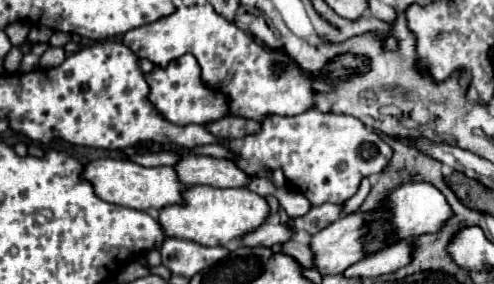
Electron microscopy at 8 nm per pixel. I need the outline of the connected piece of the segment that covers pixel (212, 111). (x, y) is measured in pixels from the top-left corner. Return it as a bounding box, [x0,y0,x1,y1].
[146,54,228,124]

